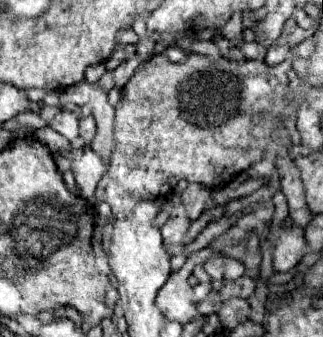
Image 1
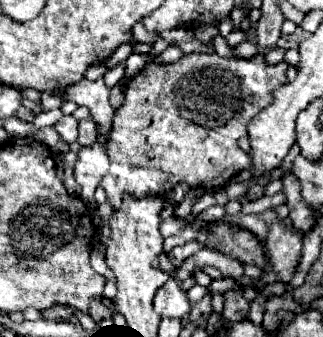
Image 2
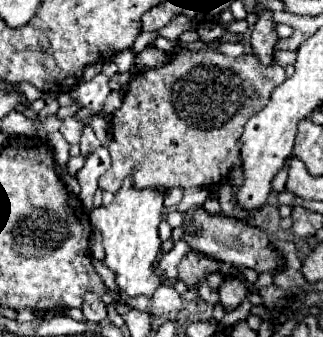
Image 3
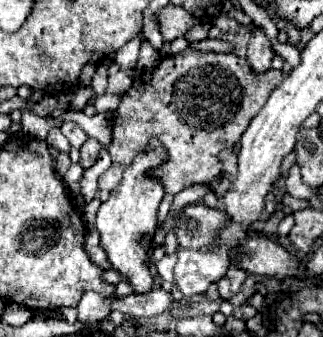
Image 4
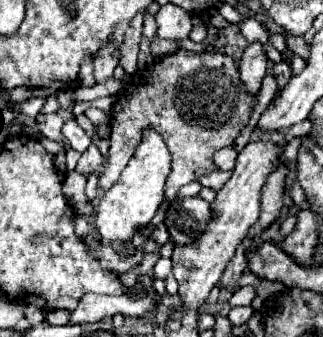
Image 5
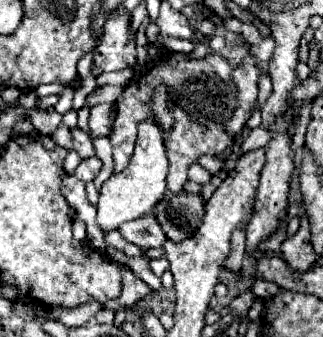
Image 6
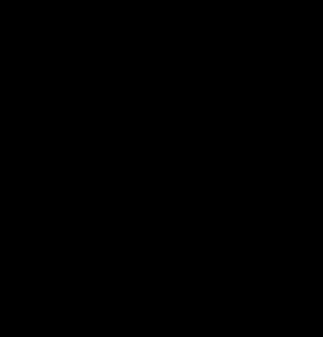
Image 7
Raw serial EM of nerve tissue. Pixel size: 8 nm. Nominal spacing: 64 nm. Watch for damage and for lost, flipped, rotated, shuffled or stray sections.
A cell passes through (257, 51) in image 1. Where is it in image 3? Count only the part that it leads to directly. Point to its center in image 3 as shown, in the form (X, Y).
(231, 50)

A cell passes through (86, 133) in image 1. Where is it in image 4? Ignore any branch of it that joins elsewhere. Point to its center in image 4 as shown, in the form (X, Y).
(89, 151)

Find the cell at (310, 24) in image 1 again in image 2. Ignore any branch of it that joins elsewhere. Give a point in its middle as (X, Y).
(292, 14)

